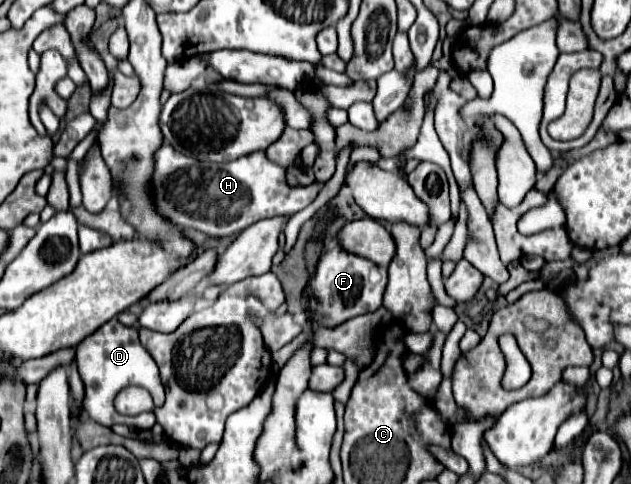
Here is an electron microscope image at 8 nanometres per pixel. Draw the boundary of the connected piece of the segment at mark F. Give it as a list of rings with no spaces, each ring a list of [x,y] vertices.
[[[335,244],[321,256],[315,278],[309,284],[309,290],[315,294],[319,302],[319,308],[315,310],[317,322],[321,326],[331,328],[359,314],[379,310],[385,286],[387,286],[387,268],[381,268],[375,262],[365,260],[363,256],[345,252],[339,244]]]

